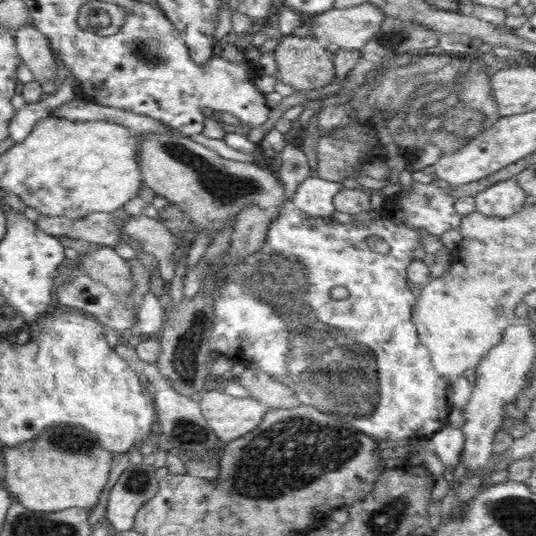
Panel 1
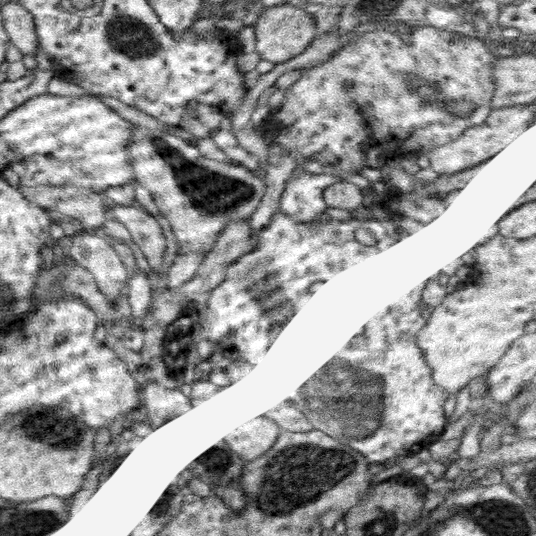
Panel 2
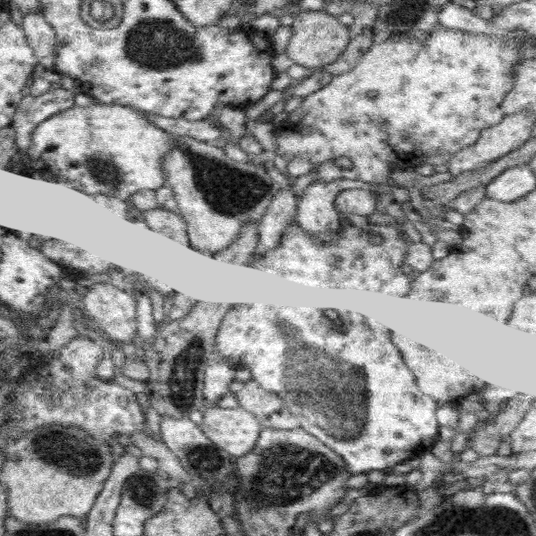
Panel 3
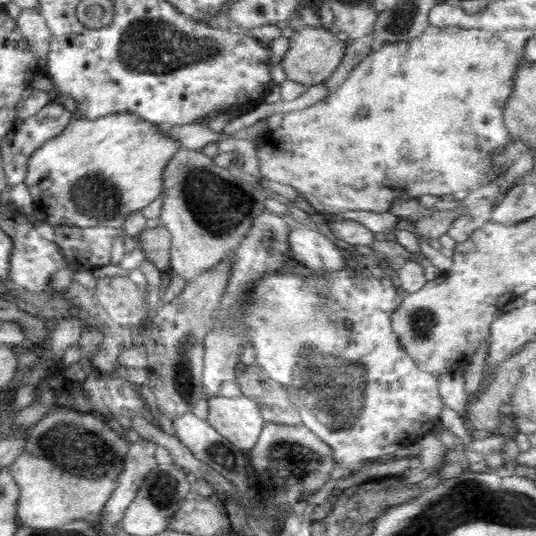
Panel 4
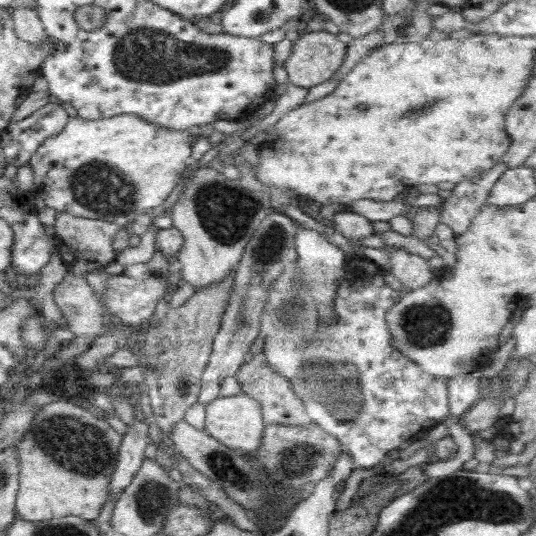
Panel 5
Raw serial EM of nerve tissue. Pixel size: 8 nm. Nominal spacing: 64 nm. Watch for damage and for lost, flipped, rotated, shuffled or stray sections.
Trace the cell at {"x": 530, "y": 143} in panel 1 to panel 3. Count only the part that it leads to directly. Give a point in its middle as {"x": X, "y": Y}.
{"x": 496, "y": 142}

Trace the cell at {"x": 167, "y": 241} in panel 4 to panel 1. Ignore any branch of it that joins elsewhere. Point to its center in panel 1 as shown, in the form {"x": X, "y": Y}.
{"x": 155, "y": 238}

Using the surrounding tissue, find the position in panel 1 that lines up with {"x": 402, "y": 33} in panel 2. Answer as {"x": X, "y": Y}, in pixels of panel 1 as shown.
{"x": 416, "y": 62}

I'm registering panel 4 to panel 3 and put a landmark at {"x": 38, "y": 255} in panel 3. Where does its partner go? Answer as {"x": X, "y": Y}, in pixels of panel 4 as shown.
{"x": 47, "y": 244}

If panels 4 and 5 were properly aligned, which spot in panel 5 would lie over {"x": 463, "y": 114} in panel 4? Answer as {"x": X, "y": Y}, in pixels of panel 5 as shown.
{"x": 463, "y": 112}

